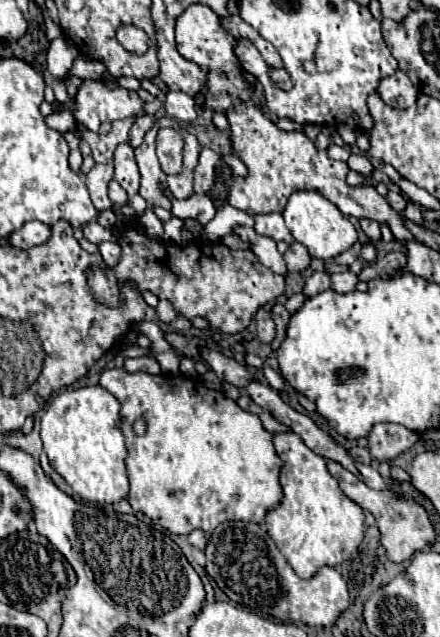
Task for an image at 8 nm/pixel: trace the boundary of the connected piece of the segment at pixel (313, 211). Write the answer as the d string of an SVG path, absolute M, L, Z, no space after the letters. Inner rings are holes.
M316 191L292 193L282 215L284 215L286 227L290 229L292 237L298 243L302 243L312 257L318 257L324 261L334 259L336 255L348 251L358 241L358 233L356 233L354 225L340 213L340 209L336 205L328 203L326 197L318 197Z

